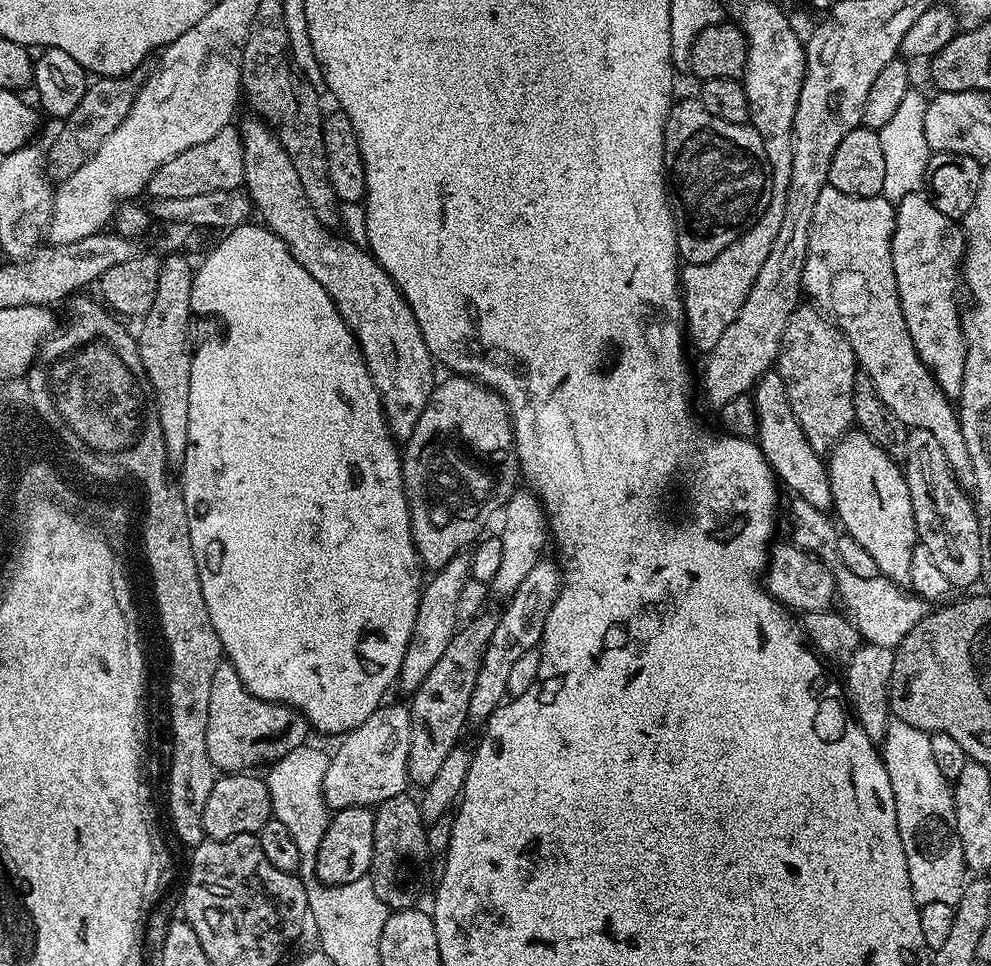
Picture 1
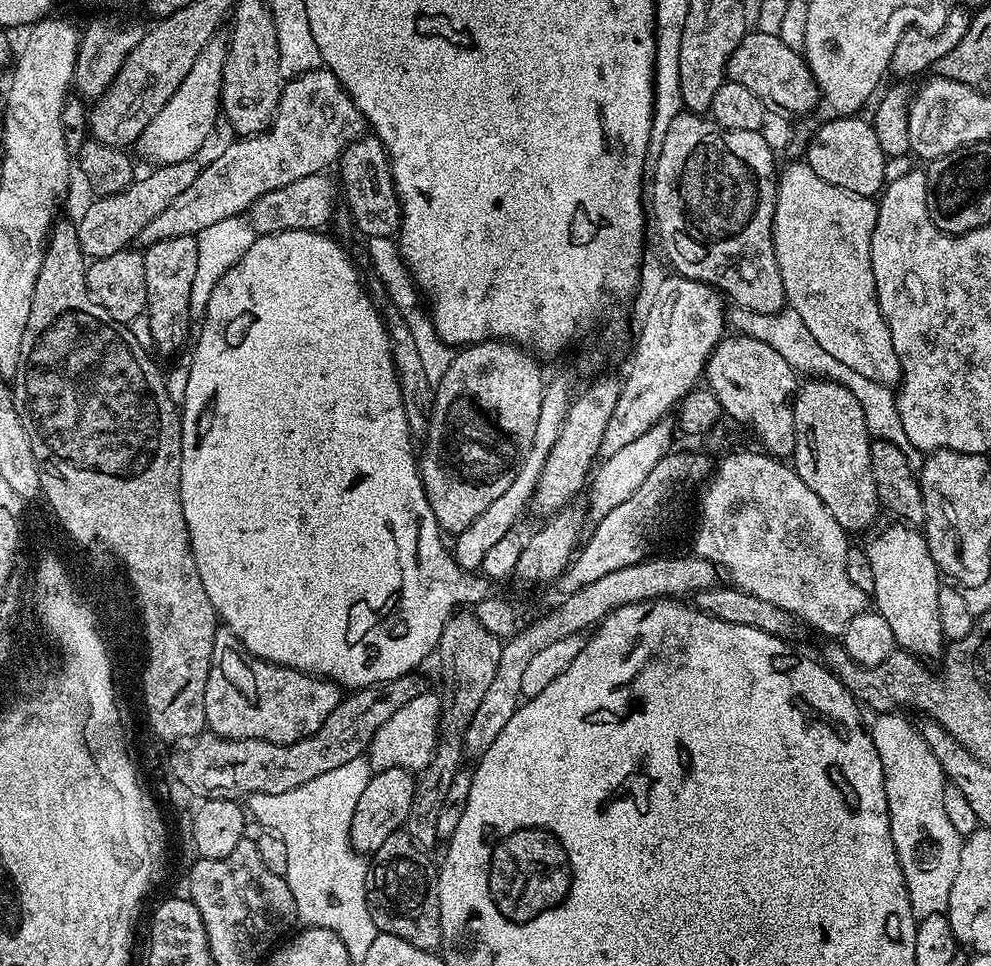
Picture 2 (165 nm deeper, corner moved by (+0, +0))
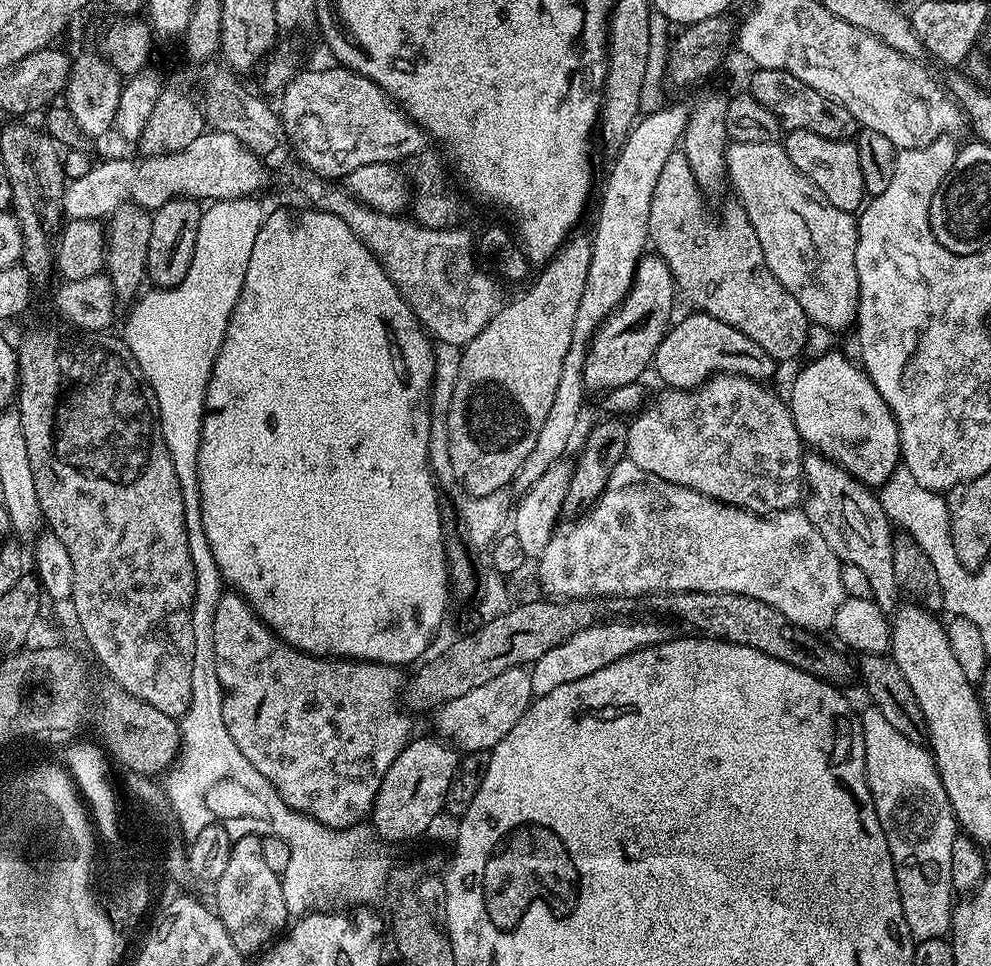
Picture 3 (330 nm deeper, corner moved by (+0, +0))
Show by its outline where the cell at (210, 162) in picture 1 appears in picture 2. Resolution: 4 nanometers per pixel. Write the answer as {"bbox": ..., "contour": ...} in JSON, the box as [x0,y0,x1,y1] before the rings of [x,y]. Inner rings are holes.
{"bbox":[76,159,201,260],"contour":[[[195,159],[162,164],[151,169],[149,176],[133,179],[132,185],[114,196],[96,196],[93,204],[81,214],[76,224],[80,248],[85,257],[97,260],[129,247],[139,237],[142,226],[147,226],[153,218],[158,218],[178,194],[189,188],[190,182],[198,178],[201,165]]]}

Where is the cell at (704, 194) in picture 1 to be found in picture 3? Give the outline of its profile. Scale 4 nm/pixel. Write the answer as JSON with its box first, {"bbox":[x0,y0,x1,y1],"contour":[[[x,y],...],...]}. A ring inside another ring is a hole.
{"bbox":[648,151,810,362],"contour":[[[683,151],[672,152],[670,158],[666,158],[666,163],[662,166],[662,174],[658,177],[658,186],[654,186],[654,198],[650,198],[648,239],[655,255],[661,256],[666,262],[672,279],[676,281],[677,289],[683,295],[684,292],[688,295],[688,300],[692,303],[692,306],[695,306],[701,312],[718,318],[718,322],[726,322],[726,326],[734,326],[734,330],[742,330],[742,334],[746,334],[746,338],[750,338],[750,342],[756,342],[758,346],[762,346],[762,350],[766,350],[766,354],[770,354],[772,360],[783,362],[783,360],[794,359],[800,351],[803,353],[808,347],[808,330],[810,327],[808,315],[804,313],[802,306],[798,306],[798,298],[794,298],[794,294],[790,294],[785,290],[782,282],[778,282],[778,278],[774,278],[770,266],[766,266],[766,258],[762,254],[762,246],[758,242],[758,234],[754,234],[754,226],[750,226],[750,218],[744,213],[744,208],[738,202],[731,202],[732,204],[725,206],[724,213],[720,216],[720,221],[716,221],[712,220],[712,216],[708,213],[708,208],[704,205],[704,202],[706,202],[705,193],[700,191],[700,186],[690,170],[690,162],[684,157]]]}

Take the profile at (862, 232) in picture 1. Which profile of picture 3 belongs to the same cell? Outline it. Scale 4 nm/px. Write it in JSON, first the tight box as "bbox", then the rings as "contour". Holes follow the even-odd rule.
{"bbox":[724,143,860,334],"contour":[[[729,143],[724,153],[724,166],[727,183],[732,183],[735,199],[750,218],[754,234],[758,234],[766,266],[770,266],[774,278],[778,278],[785,290],[798,298],[798,306],[802,306],[812,324],[826,326],[836,334],[840,334],[843,328],[851,329],[856,322],[860,297],[858,266],[854,262],[857,217],[846,210],[838,210],[838,206],[825,200],[822,190],[818,190],[818,186],[810,183],[790,162],[783,143]]]}

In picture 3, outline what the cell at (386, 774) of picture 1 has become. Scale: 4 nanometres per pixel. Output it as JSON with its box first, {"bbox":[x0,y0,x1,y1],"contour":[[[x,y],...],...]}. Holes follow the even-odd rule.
{"bbox":[435,667,533,753],"contour":[[[527,667],[511,668],[498,678],[490,678],[478,690],[470,690],[462,694],[462,698],[448,701],[435,713],[436,728],[445,741],[451,742],[457,749],[465,753],[488,752],[522,718],[522,714],[533,702],[532,673]]]}

